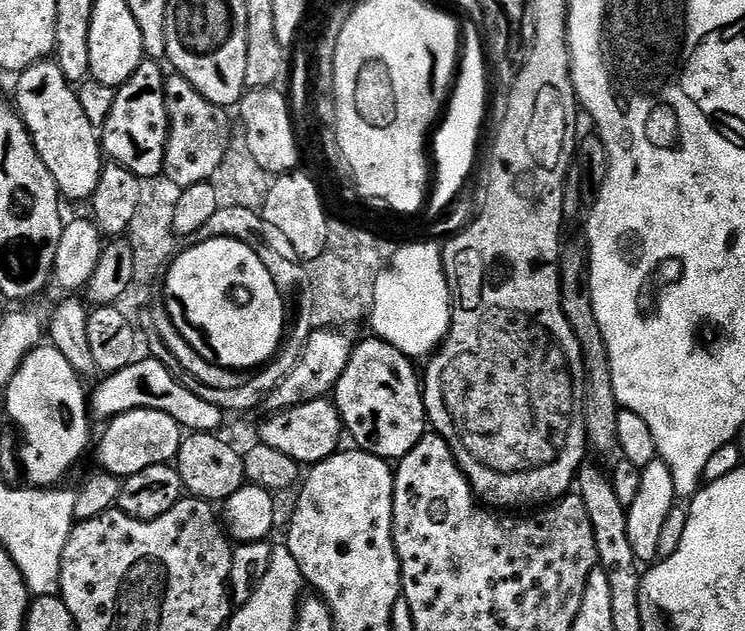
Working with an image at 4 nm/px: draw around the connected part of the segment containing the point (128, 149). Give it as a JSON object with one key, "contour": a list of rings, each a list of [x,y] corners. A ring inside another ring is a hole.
{"contour":[[[145,59],[133,76],[115,89],[112,109],[102,127],[102,152],[109,161],[121,164],[141,180],[159,176],[164,171],[168,141],[168,111],[164,97],[166,72],[155,60]]]}

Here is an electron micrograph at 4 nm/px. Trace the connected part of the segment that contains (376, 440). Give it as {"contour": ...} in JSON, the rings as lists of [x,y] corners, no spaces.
{"contour":[[[371,338],[372,340],[366,340],[362,343],[360,341],[353,347],[352,354],[348,359],[347,366],[343,370],[342,375],[339,376],[339,380],[336,383],[335,388],[332,391],[332,400],[336,408],[339,410],[341,423],[345,428],[345,431],[350,432],[353,440],[356,442],[355,447],[361,451],[370,454],[374,454],[375,457],[382,457],[384,460],[389,462],[399,461],[400,458],[404,457],[418,444],[421,438],[426,434],[428,423],[427,416],[425,414],[424,398],[423,398],[423,389],[422,382],[419,378],[418,372],[415,372],[412,364],[413,361],[402,354],[394,346],[390,346],[389,343],[386,343],[384,340],[379,338]]]}

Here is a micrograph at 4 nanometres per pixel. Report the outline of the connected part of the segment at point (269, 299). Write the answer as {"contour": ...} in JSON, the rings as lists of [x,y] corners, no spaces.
{"contour":[[[214,237],[212,240],[202,240],[193,243],[193,248],[188,248],[179,253],[167,265],[166,275],[164,280],[164,299],[162,305],[165,311],[168,312],[170,318],[174,322],[174,326],[181,332],[182,338],[208,363],[217,364],[220,367],[231,368],[237,370],[259,369],[261,366],[268,364],[273,359],[278,351],[280,351],[281,343],[286,335],[286,325],[284,326],[284,300],[285,297],[279,290],[279,287],[274,284],[274,278],[270,276],[269,271],[262,266],[262,261],[257,254],[248,245],[244,245],[240,241],[231,240],[228,237]]]}

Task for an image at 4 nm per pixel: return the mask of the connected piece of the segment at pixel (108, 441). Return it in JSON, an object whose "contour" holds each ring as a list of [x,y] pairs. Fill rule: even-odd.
{"contour":[[[130,410],[112,417],[105,428],[108,429],[96,448],[96,460],[105,473],[114,477],[127,478],[159,464],[171,465],[179,454],[182,429],[170,414],[162,414],[162,410]]]}

